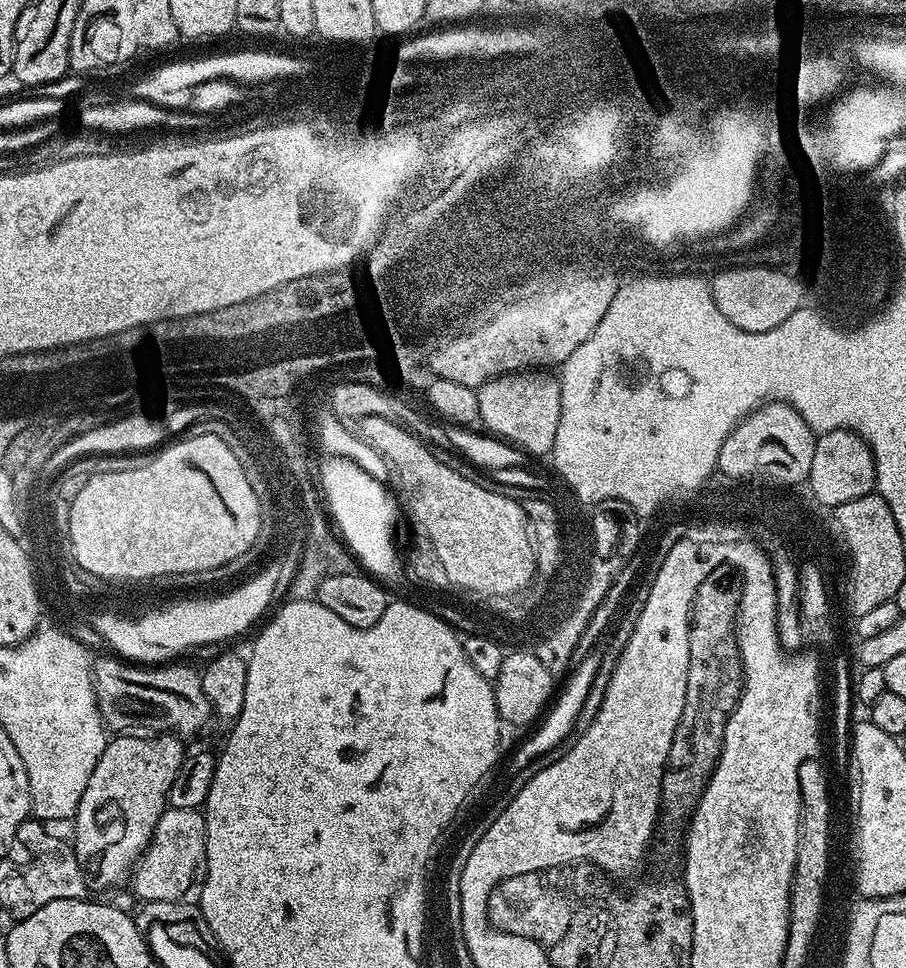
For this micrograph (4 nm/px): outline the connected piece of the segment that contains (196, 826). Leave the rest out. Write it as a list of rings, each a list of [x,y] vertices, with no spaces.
[[[165,807],[158,818],[154,834],[147,848],[140,854],[136,867],[130,873],[130,885],[141,896],[141,901],[180,900],[197,883],[206,858],[204,813],[194,808]]]

